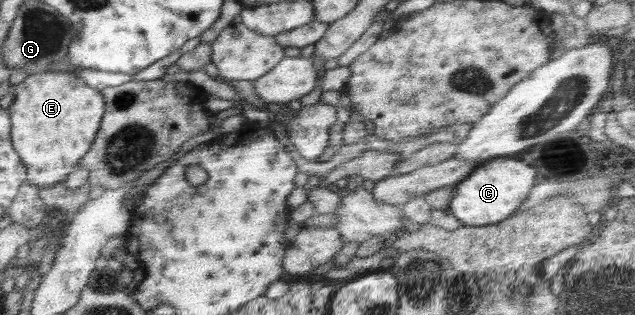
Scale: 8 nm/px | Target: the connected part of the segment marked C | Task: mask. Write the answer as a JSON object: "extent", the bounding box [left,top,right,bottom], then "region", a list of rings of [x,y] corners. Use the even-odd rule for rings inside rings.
{"extent":[447,158,536,227],"region":[[[496,158],[488,164],[482,164],[465,179],[455,185],[447,212],[460,220],[461,224],[475,227],[496,224],[506,220],[510,214],[518,212],[518,206],[530,194],[534,186],[536,170],[516,158]]]}

